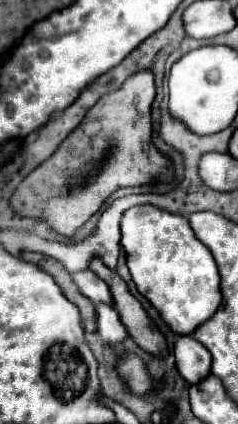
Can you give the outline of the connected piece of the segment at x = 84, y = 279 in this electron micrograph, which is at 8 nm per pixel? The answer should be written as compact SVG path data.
M81 271L73 275L75 285L79 287L79 291L89 297L93 303L105 303L105 305L113 305L113 297L109 293L109 287L105 285L105 281L101 281L97 275L93 275L93 271Z

